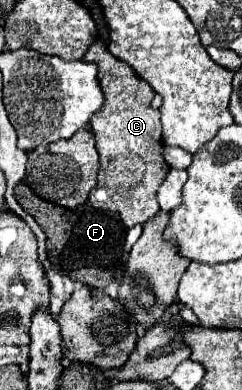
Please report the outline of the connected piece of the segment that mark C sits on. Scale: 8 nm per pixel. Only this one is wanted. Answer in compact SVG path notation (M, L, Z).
M101 40L91 44L83 60L99 66L99 82L105 92L105 106L91 118L91 130L97 138L101 168L99 182L91 190L89 200L97 210L121 214L123 224L131 228L135 224L143 224L161 210L157 202L157 190L171 170L161 154L160 112L151 108L155 92L151 90L149 82L139 78L135 70L127 66L127 62L115 58Z

